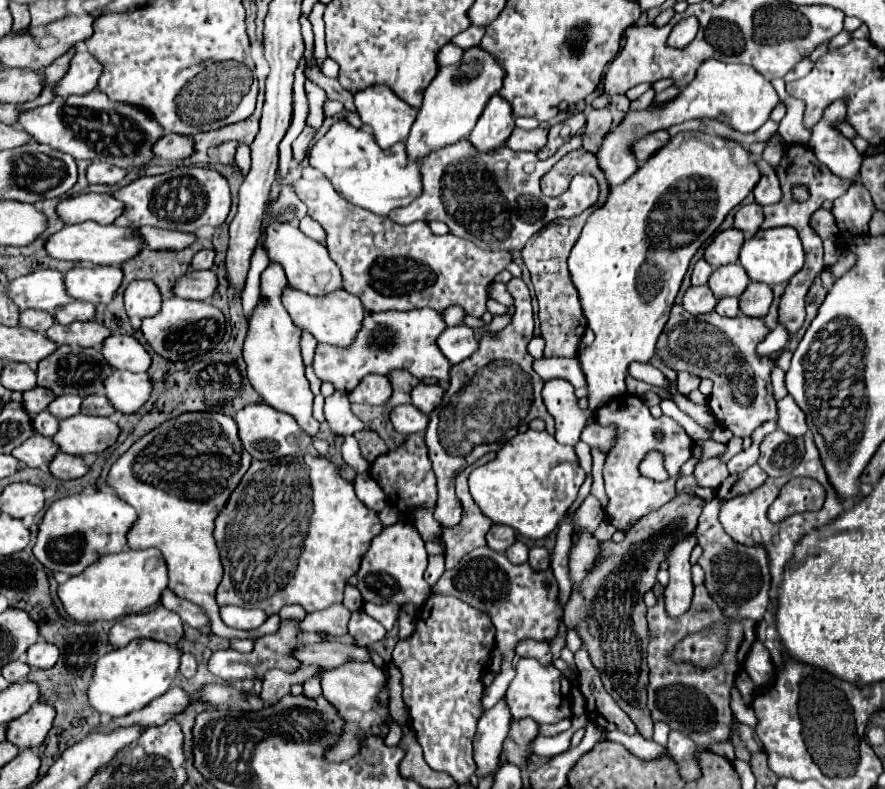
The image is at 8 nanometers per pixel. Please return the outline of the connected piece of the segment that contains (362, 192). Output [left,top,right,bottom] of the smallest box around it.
[308,120,422,216]

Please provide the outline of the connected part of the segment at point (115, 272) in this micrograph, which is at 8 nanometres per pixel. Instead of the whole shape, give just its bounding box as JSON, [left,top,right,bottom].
[64,266,122,304]

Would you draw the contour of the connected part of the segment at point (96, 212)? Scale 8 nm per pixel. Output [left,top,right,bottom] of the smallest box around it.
[56,192,122,224]

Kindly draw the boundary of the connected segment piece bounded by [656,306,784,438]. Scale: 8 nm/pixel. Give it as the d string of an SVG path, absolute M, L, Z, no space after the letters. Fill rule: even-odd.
M674 306L670 320L656 342L656 356L672 370L686 370L698 378L712 380L714 386L708 396L708 406L716 416L716 422L732 430L734 436L744 438L766 420L776 418L770 372L784 350L764 358L756 354L756 346L768 332L764 318L750 318L744 314L736 318L722 318L716 312L692 316L682 306Z

